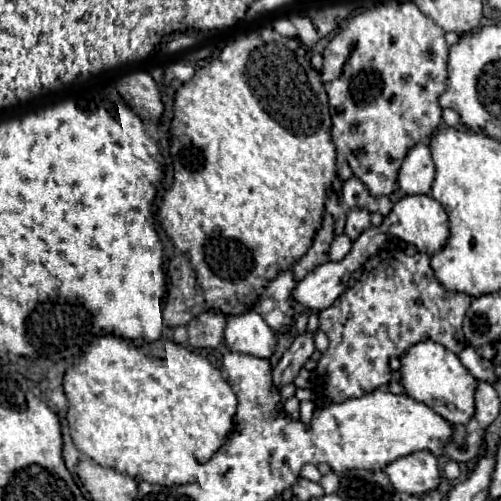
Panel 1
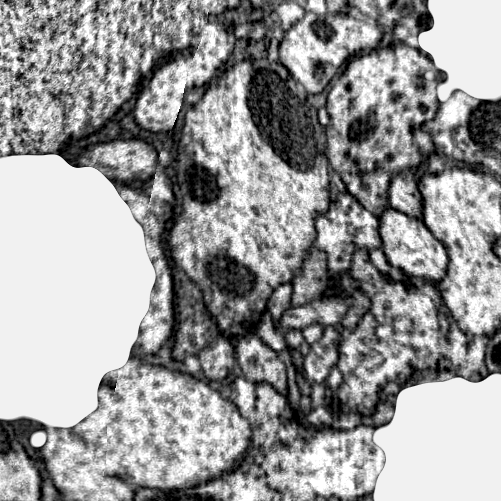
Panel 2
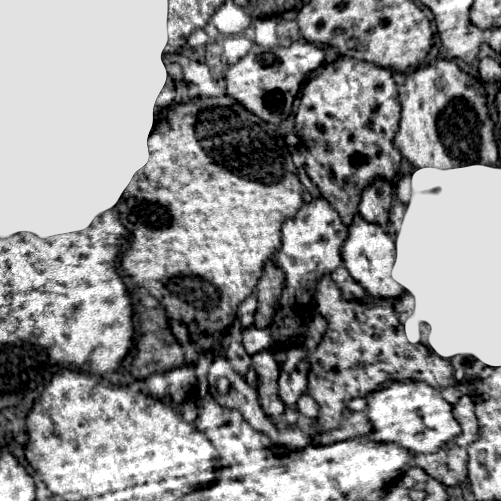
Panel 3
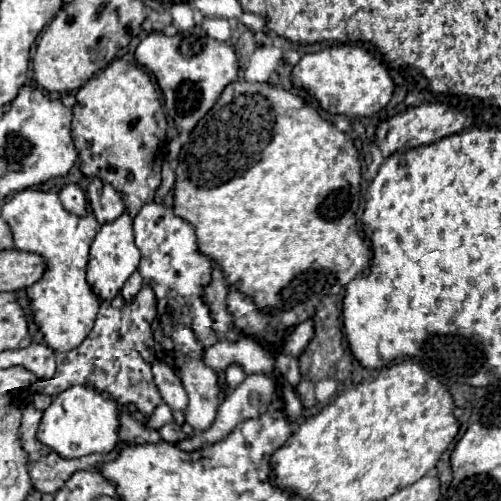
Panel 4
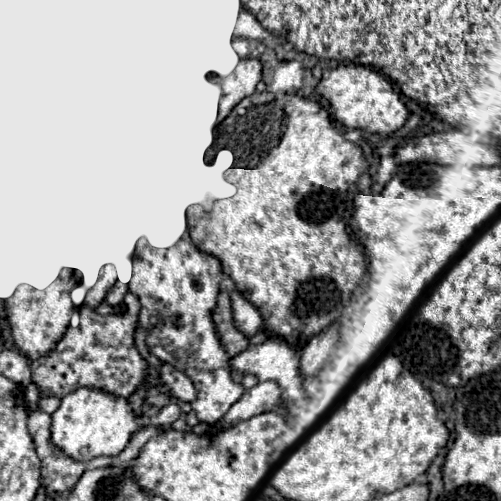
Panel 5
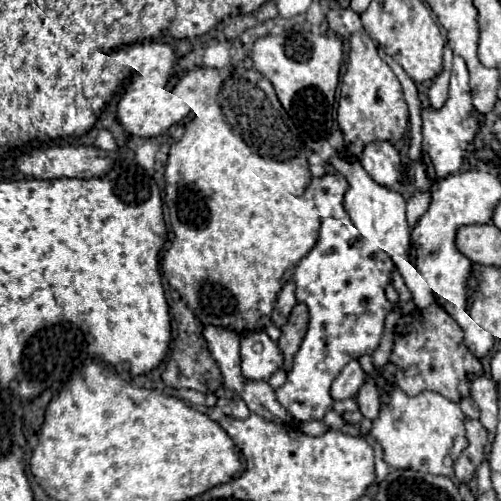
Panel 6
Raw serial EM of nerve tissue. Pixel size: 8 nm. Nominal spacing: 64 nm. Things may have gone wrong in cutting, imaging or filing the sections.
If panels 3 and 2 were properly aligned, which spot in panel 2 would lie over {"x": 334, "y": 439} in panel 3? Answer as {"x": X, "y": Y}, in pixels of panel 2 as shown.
{"x": 357, "y": 418}

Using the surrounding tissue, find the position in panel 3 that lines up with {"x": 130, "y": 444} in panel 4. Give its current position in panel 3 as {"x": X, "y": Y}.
{"x": 353, "y": 437}

